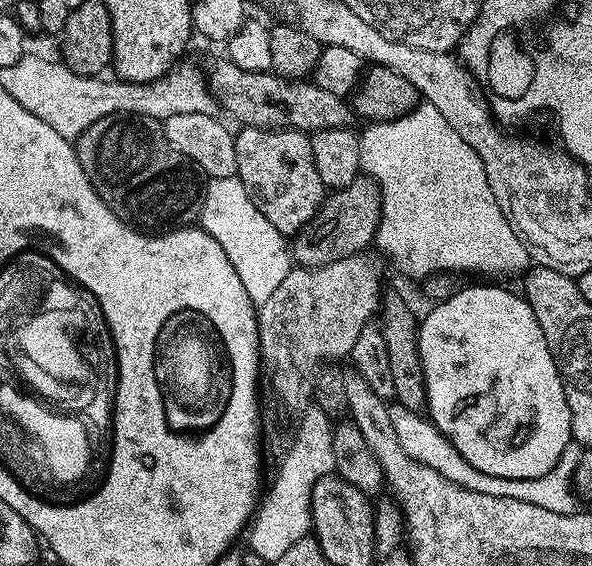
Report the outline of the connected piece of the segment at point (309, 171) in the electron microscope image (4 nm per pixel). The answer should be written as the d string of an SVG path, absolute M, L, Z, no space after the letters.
M242 127L233 141L236 176L242 180L251 202L285 238L302 231L305 225L313 221L327 195L325 184L319 178L319 170L315 170L309 136L289 129Z

